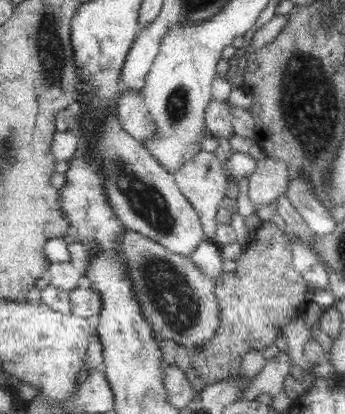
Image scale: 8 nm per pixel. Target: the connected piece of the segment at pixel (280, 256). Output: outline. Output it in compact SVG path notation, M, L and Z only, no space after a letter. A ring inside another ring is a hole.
M262 221L262 224L252 233L252 238L244 246L244 252L236 261L236 271L220 275L214 280L214 294L220 307L220 326L216 334L203 346L180 350L168 341L159 340L163 354L163 363L179 366L190 381L194 394L199 395L210 384L215 384L228 377L238 376L242 357L251 350L262 352L270 345L274 345L275 339L280 336L282 328L291 317L296 317L311 299L313 289L295 271L291 258L291 246L283 231L279 230L274 221Z

